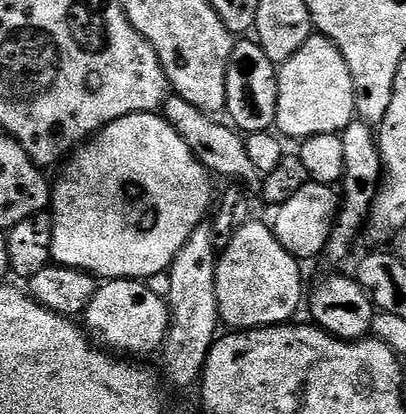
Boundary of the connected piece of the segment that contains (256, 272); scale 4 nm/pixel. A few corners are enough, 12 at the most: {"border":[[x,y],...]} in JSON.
{"border":[[247,222],[217,260],[226,328],[302,310],[302,264],[267,222]]}

